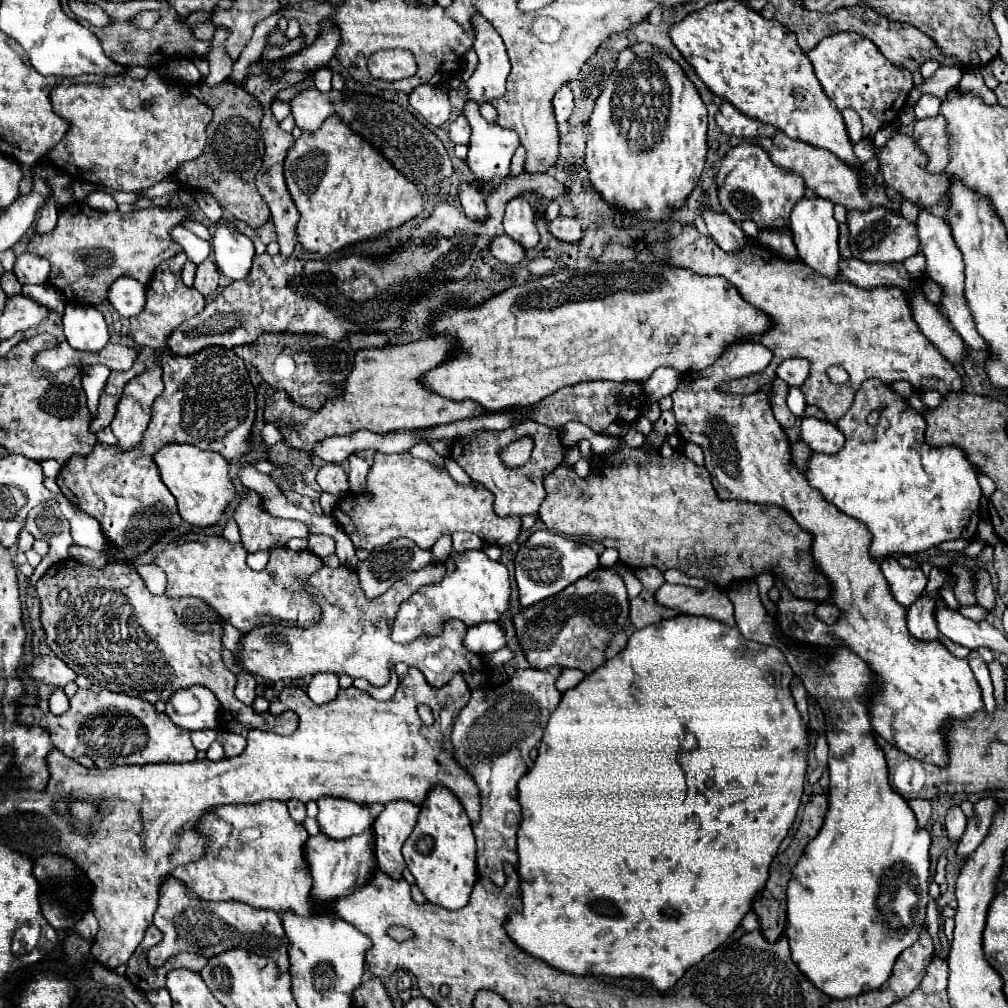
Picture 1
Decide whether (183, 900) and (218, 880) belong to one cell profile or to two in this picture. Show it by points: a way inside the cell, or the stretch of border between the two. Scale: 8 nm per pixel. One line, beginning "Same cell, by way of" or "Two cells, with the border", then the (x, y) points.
Two cells, with the border (168, 877), (176, 878), (176, 880), (183, 882), (191, 893), (198, 895), (204, 900), (243, 902), (254, 908), (274, 910), (274, 912), (281, 913)

